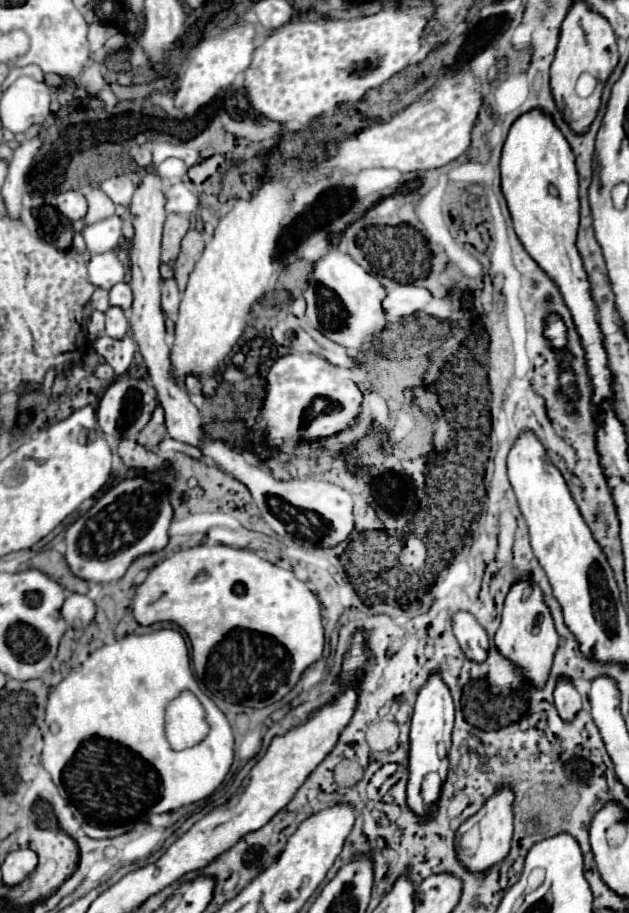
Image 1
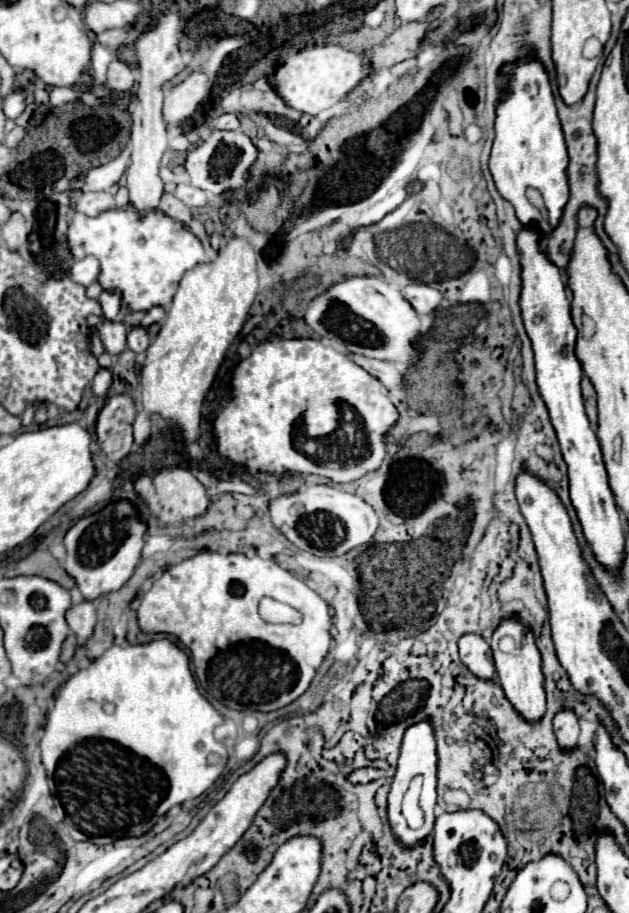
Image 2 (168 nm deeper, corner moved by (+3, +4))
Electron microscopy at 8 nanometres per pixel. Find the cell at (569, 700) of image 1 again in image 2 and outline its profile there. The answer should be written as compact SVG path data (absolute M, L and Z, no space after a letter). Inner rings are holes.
M564 707L554 715L554 733L558 737L560 747L572 749L578 745L578 717L570 707Z

